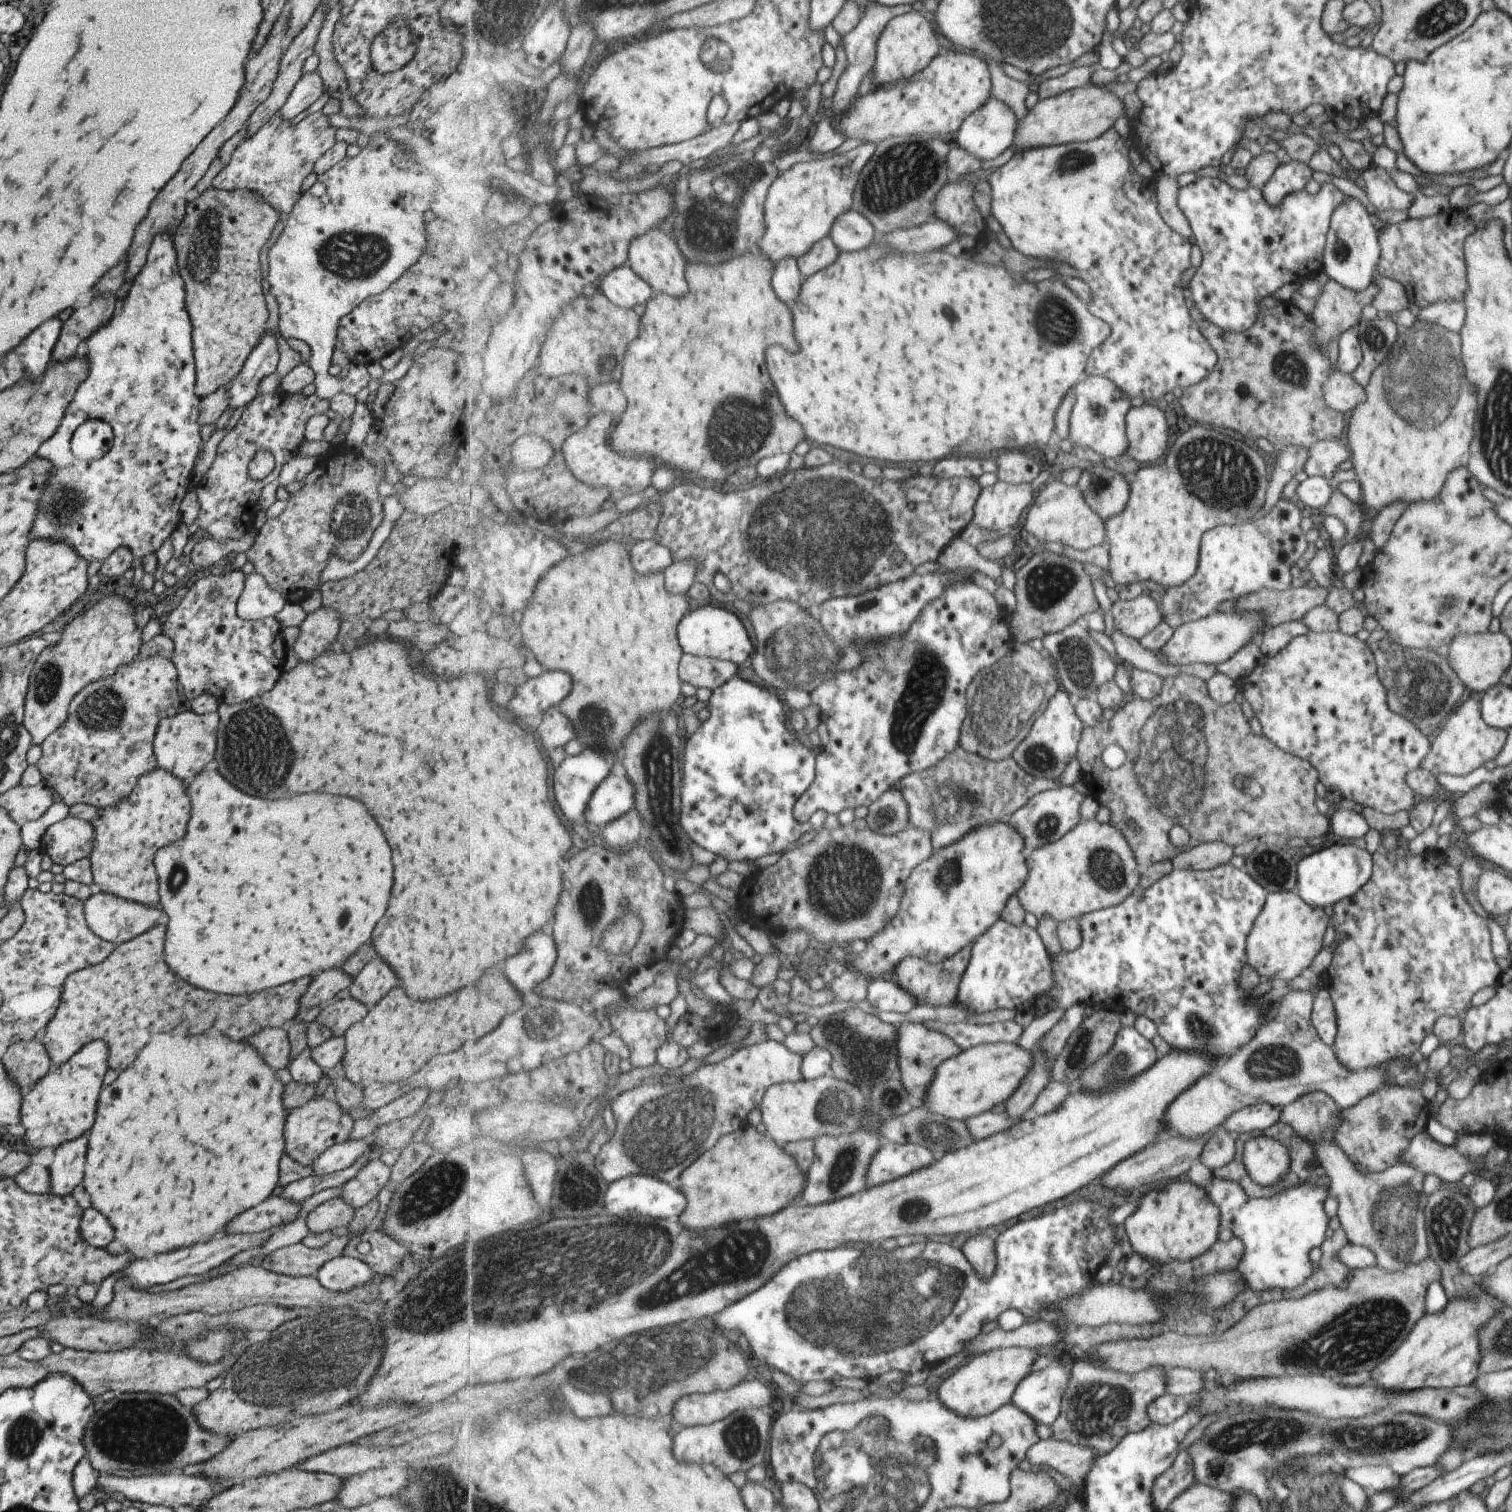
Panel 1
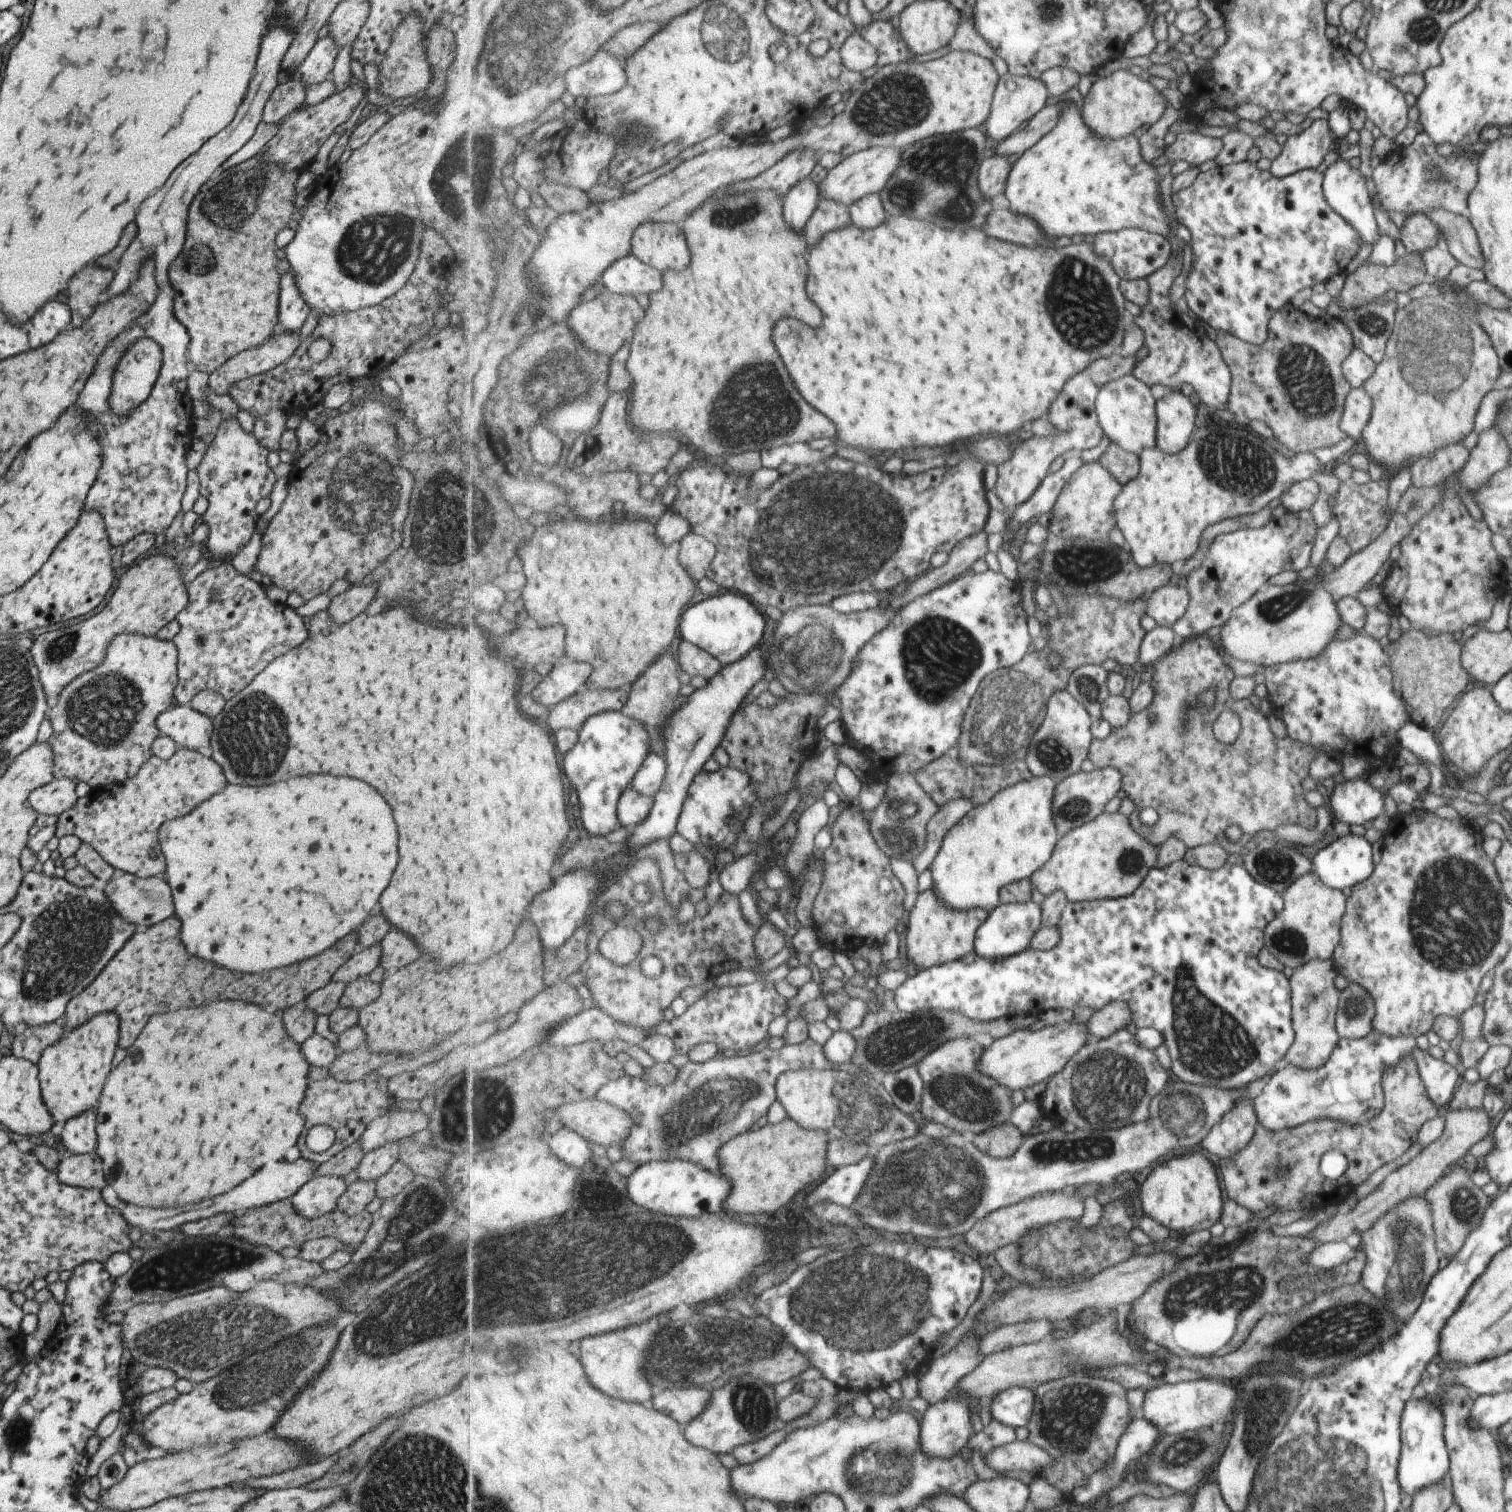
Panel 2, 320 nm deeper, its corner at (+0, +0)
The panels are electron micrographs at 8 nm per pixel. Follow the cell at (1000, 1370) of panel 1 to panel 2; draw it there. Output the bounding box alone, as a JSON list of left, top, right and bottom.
[920,1399,978,1460]

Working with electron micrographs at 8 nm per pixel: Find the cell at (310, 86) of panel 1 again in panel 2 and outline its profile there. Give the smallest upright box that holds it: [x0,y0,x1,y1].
[297,34,339,87]

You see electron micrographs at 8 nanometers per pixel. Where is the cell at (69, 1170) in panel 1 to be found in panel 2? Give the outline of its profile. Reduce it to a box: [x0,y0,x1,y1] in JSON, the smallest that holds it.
[58,1110,95,1155]

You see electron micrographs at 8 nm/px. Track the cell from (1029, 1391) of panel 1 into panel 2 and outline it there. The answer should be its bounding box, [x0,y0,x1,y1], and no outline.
[991,1387,1036,1428]

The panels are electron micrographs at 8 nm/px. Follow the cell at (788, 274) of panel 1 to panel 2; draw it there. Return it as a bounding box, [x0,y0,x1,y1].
[784,177,820,230]

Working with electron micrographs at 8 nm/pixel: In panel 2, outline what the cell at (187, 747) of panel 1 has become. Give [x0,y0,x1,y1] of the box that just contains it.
[156,704,212,751]

